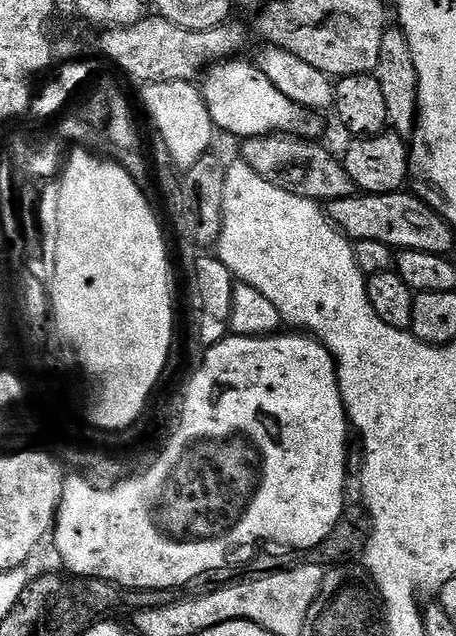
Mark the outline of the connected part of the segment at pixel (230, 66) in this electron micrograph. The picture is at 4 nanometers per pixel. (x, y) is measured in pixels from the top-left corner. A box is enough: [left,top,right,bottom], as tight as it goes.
[201,58,323,141]

